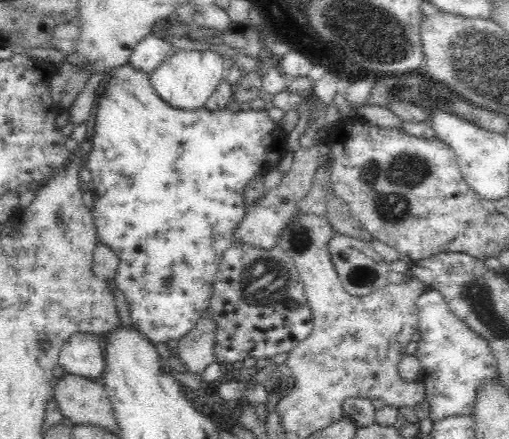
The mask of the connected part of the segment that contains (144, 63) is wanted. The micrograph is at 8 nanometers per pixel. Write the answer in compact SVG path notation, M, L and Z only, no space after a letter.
M148 34L134 47L127 64L150 74L177 50L165 37Z

